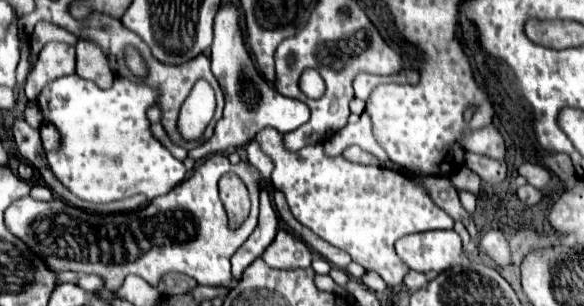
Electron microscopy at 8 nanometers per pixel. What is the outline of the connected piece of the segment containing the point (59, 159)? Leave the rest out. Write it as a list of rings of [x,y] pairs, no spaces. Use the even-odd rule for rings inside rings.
[[[63,76],[47,84],[37,102],[45,116],[45,122],[55,124],[63,136],[63,148],[47,154],[49,166],[55,176],[75,196],[89,202],[115,202],[133,194],[145,194],[149,200],[153,200],[167,194],[179,180],[185,178],[187,170],[183,162],[173,158],[173,154],[167,152],[167,148],[163,148],[149,130],[145,110],[157,102],[157,96],[159,94],[153,88],[125,78],[115,78],[115,84],[109,90],[99,90],[95,82],[83,80],[79,76]]]

